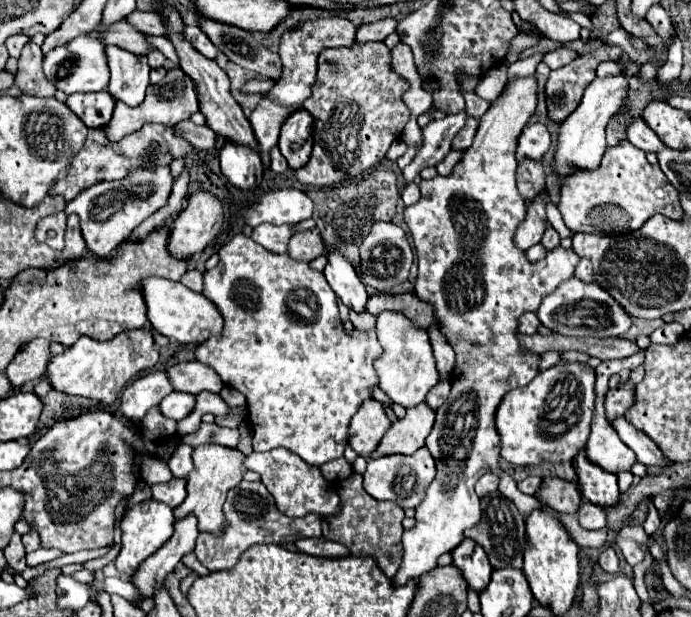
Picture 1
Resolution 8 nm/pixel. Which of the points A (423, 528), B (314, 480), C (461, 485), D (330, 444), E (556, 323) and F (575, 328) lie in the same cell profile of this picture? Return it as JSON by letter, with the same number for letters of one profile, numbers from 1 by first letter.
{"A":1,"B":2,"C":1,"D":3,"E":4,"F":4}

